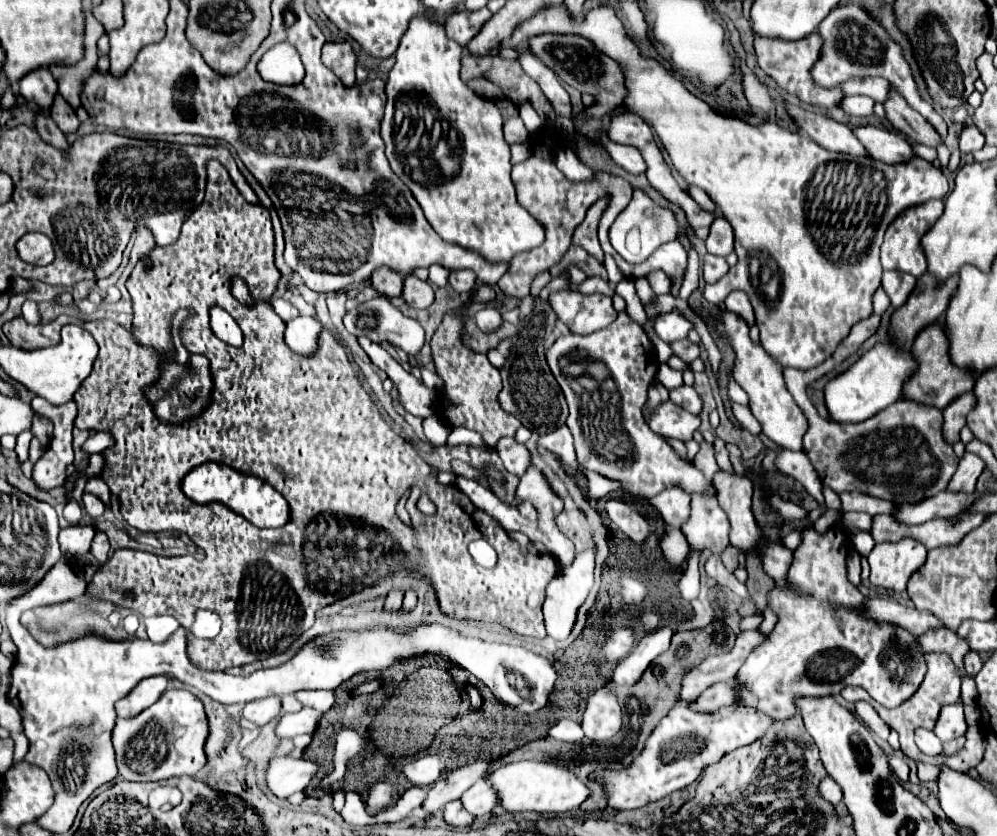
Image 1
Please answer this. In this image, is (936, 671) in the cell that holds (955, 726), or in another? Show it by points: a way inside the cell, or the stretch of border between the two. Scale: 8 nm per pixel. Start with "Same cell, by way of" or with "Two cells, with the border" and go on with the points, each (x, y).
Two cells, with the border (933, 730), (935, 728), (935, 725), (937, 724), (937, 719), (939, 718), (941, 709), (943, 709), (943, 707), (962, 702)

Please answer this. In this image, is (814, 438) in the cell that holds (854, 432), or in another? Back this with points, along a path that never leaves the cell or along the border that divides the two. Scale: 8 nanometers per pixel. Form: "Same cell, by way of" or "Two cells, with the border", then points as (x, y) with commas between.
Same cell, by way of (842, 437), (818, 434)

